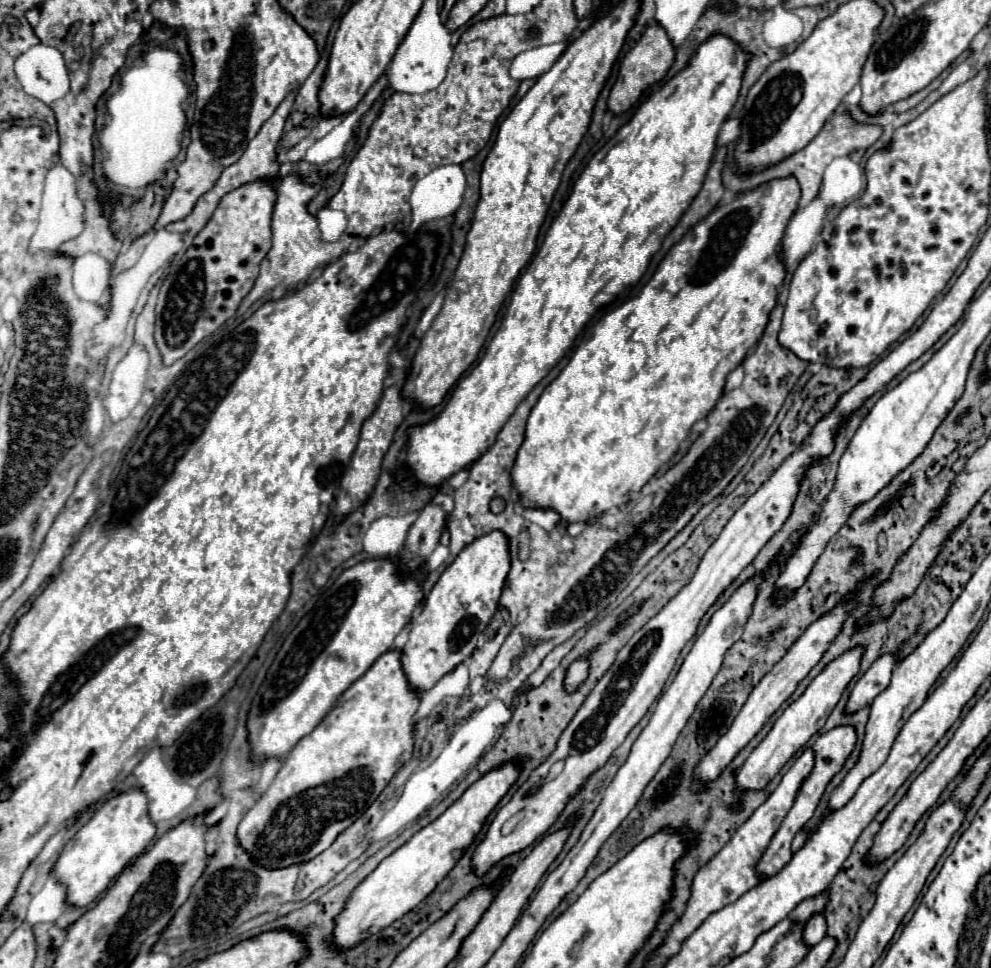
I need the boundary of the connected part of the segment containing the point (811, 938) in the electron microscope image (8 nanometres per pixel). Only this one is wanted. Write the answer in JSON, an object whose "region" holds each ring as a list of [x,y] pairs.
{"region":[[[813,913],[809,917],[809,921],[803,927],[803,943],[807,947],[815,947],[823,937],[827,935],[827,921],[825,921],[825,913]]]}

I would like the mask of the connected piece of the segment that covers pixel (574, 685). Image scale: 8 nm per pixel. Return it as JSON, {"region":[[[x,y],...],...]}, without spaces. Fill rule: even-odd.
{"region":[[[579,657],[577,661],[573,661],[565,673],[563,689],[567,689],[567,693],[575,693],[575,689],[579,689],[579,685],[583,685],[583,681],[587,679],[587,669],[587,657]]]}

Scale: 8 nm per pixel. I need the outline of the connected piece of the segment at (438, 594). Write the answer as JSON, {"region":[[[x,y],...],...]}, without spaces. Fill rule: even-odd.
{"region":[[[491,531],[467,545],[443,571],[429,591],[423,611],[415,619],[409,641],[401,651],[401,665],[413,691],[419,695],[429,691],[439,679],[471,657],[479,635],[497,609],[509,565],[509,541],[505,533]]]}

